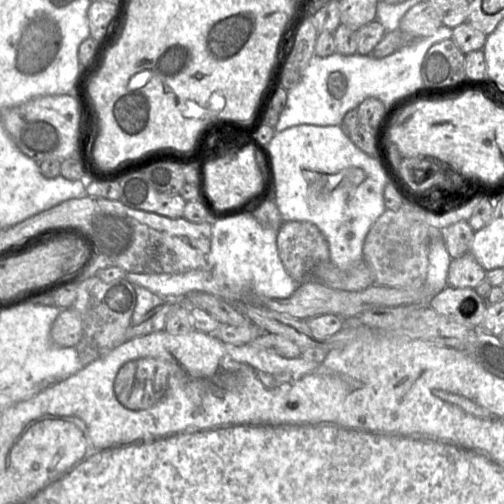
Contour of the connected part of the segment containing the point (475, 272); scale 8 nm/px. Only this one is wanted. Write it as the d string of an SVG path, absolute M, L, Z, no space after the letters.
M471 253L452 259L448 270L448 285L454 288L473 288L486 280L487 271Z

